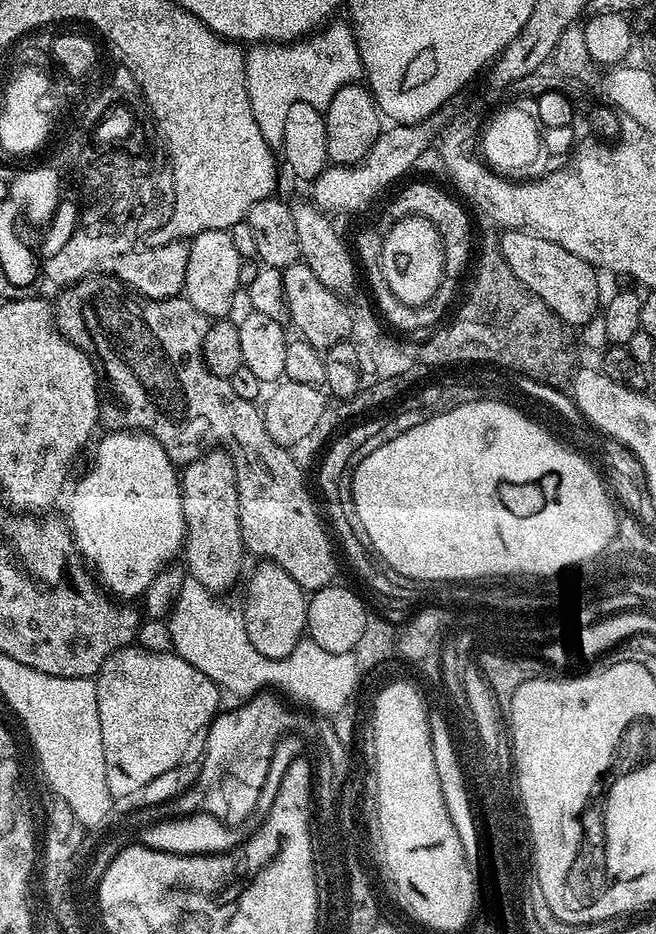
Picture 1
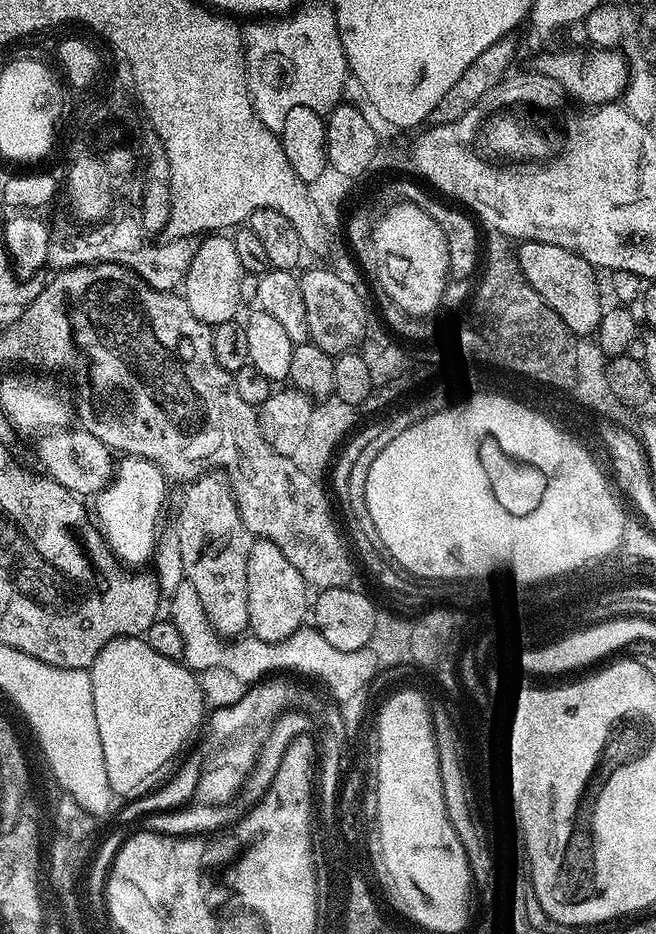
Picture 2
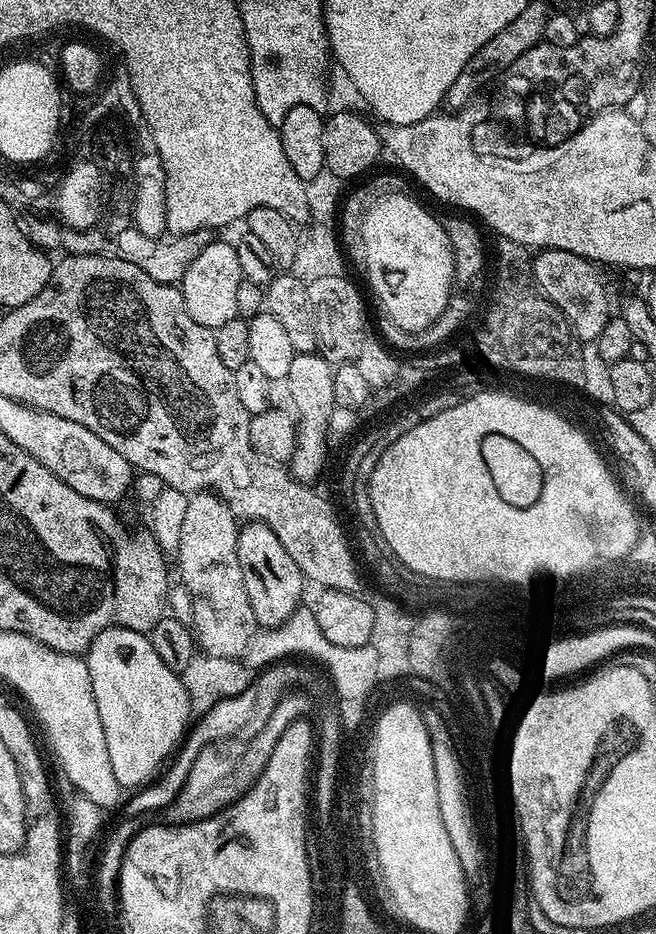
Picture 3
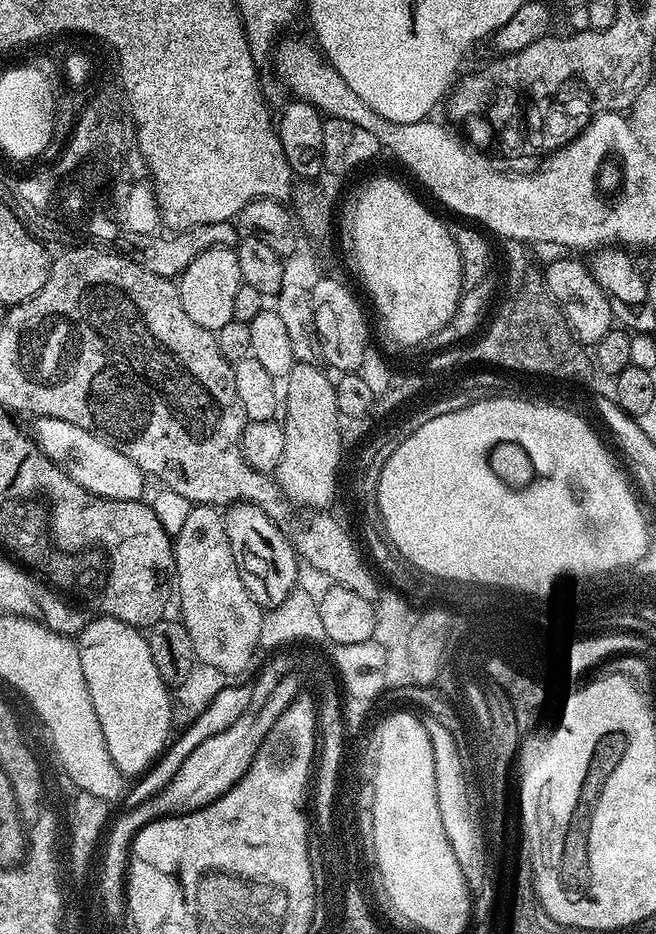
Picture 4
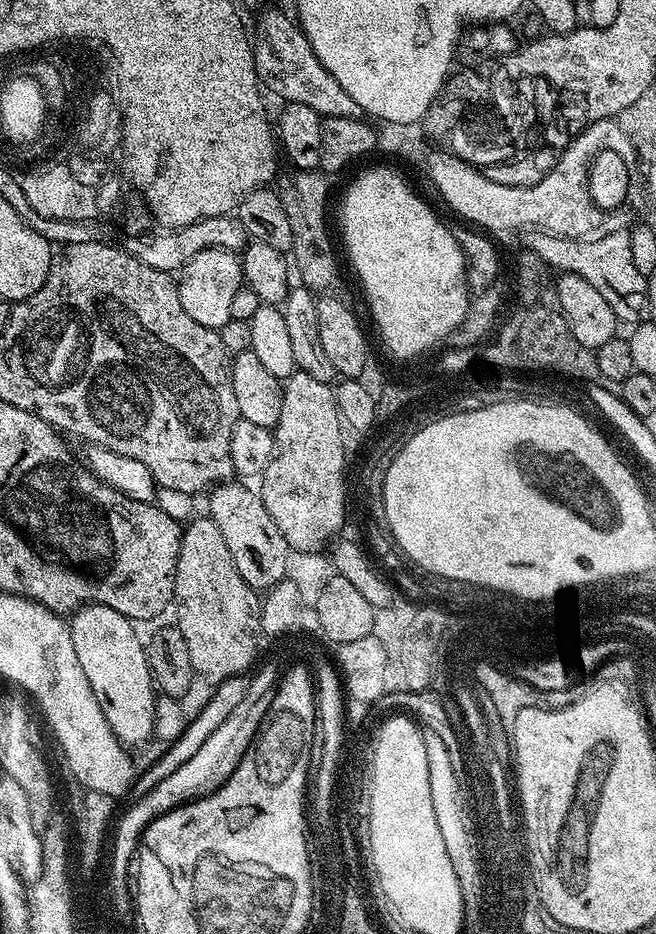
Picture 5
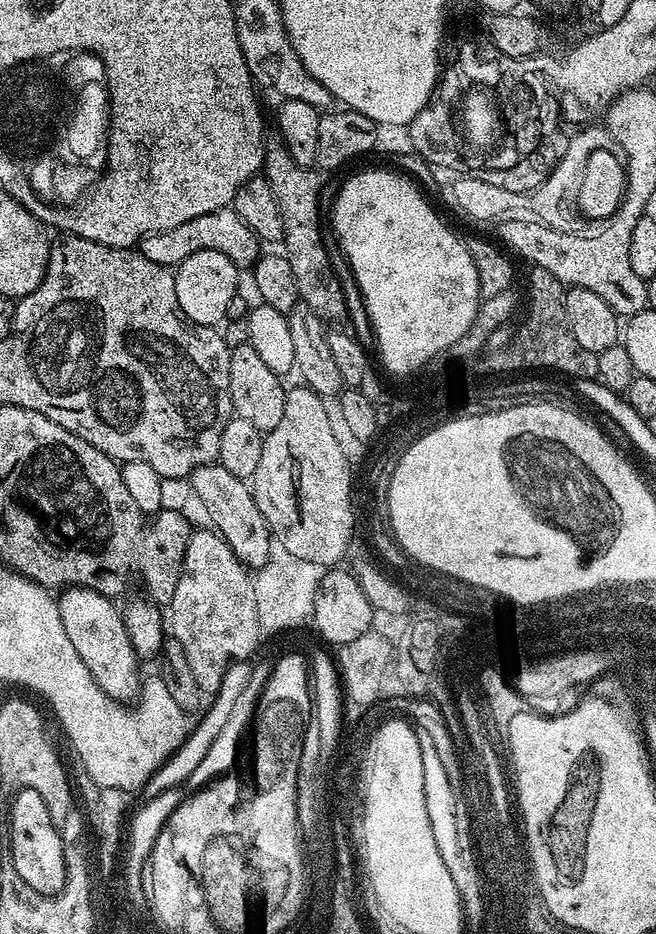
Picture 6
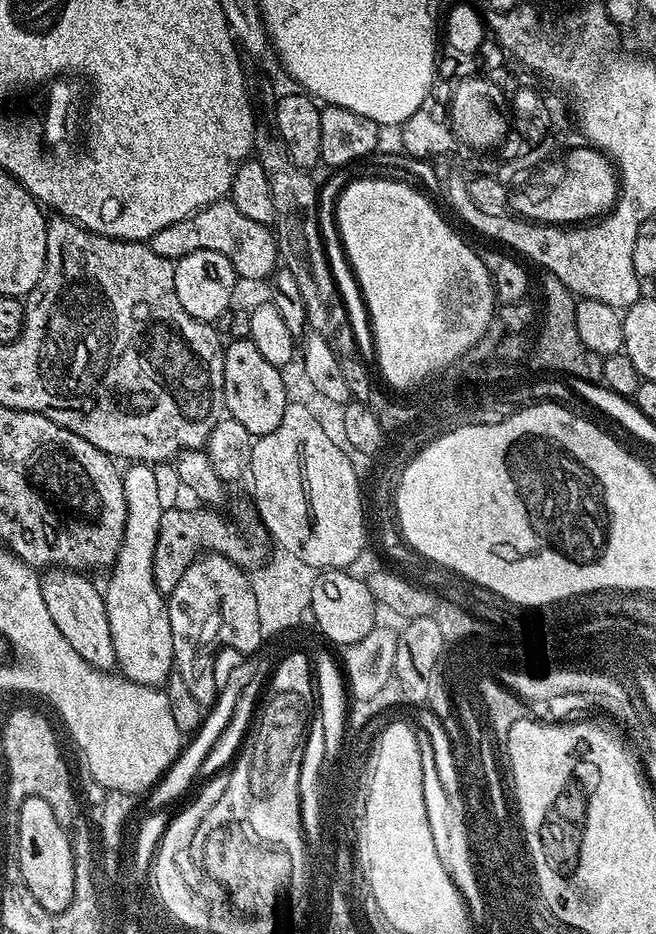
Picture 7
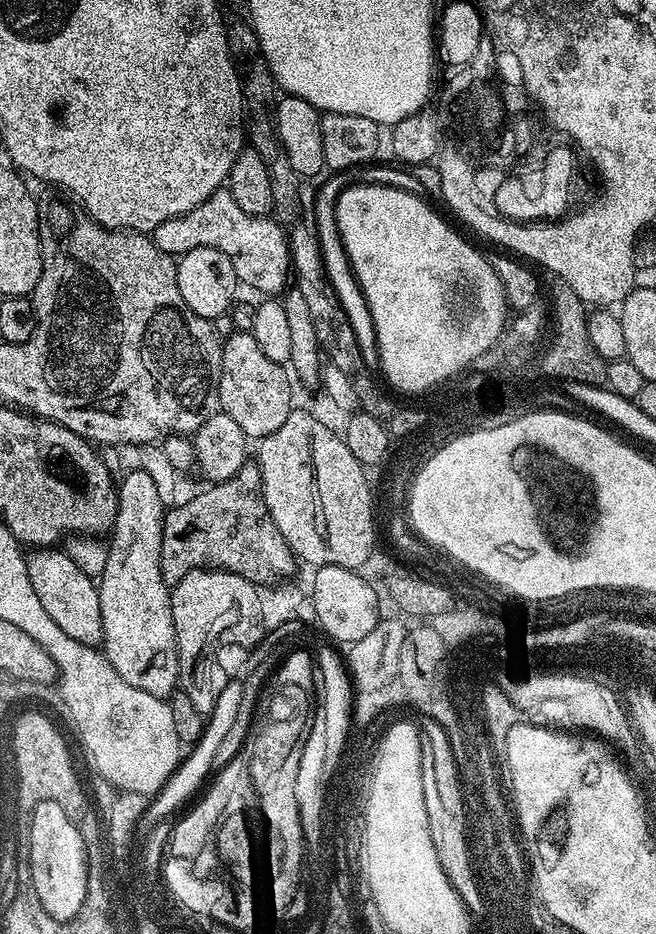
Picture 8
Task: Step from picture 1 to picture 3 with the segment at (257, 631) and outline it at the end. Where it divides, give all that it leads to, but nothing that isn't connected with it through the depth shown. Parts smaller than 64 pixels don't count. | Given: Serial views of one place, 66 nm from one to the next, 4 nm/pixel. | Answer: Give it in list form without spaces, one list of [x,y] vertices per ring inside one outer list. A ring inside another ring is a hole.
[[[260,521],[245,523],[239,532],[238,558],[246,583],[247,598],[259,627],[276,628],[284,624],[301,605],[306,581],[294,558],[275,537],[274,532]]]

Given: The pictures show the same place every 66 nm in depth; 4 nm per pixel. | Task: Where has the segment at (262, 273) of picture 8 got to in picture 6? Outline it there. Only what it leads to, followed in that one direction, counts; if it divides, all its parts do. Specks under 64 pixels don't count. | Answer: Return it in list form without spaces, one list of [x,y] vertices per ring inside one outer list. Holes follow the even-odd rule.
[[[231,207],[219,208],[217,212],[202,214],[202,218],[190,218],[190,222],[182,222],[182,226],[174,226],[174,230],[159,232],[151,238],[140,241],[139,251],[143,252],[150,262],[158,262],[162,266],[172,268],[182,263],[190,254],[198,254],[198,250],[218,250],[236,264],[237,269],[248,270],[256,263],[262,252],[261,241],[238,218],[238,214]]]

